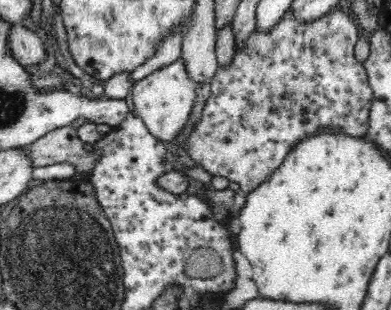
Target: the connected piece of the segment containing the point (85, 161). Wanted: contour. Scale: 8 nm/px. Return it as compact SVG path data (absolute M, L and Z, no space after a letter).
M71 124L52 130L40 139L35 140L35 142L26 146L26 152L28 152L28 157L31 159L33 167L46 167L67 162L75 167L77 174L84 174L84 176L90 177L100 157L100 152L98 150L85 151L83 143L77 137L77 129Z

